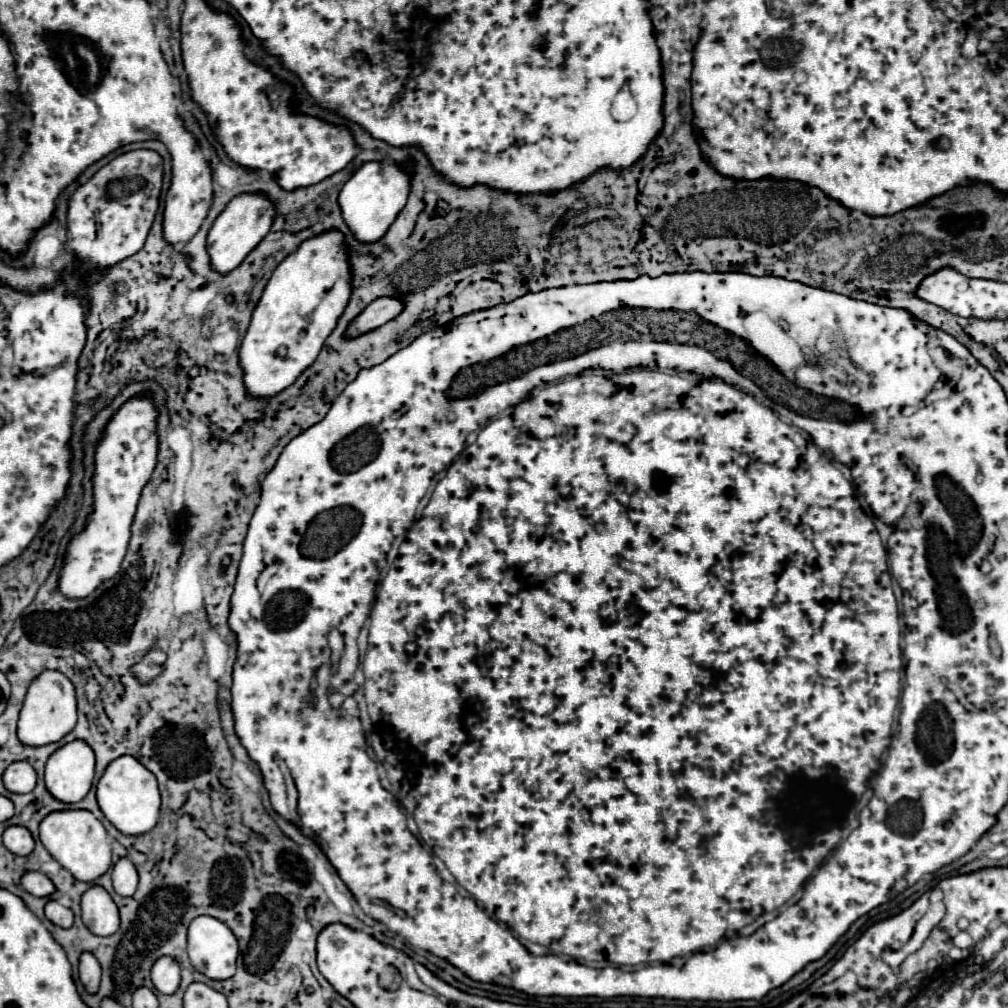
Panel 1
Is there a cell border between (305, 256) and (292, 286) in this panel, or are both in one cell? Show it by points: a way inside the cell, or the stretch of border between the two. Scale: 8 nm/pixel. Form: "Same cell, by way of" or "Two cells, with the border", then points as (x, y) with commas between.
Same cell, by way of (297, 272)

